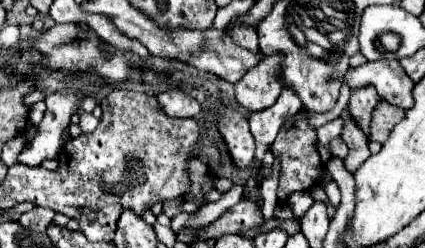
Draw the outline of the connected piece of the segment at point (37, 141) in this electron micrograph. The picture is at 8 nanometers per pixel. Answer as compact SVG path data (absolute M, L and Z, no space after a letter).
M62 91L46 97L48 109L44 113L44 119L36 127L38 135L28 139L24 151L18 155L18 163L36 167L44 159L58 157L62 147L62 141L60 141L62 129L68 127L70 115L76 113L78 101L80 101L80 95L76 91Z

